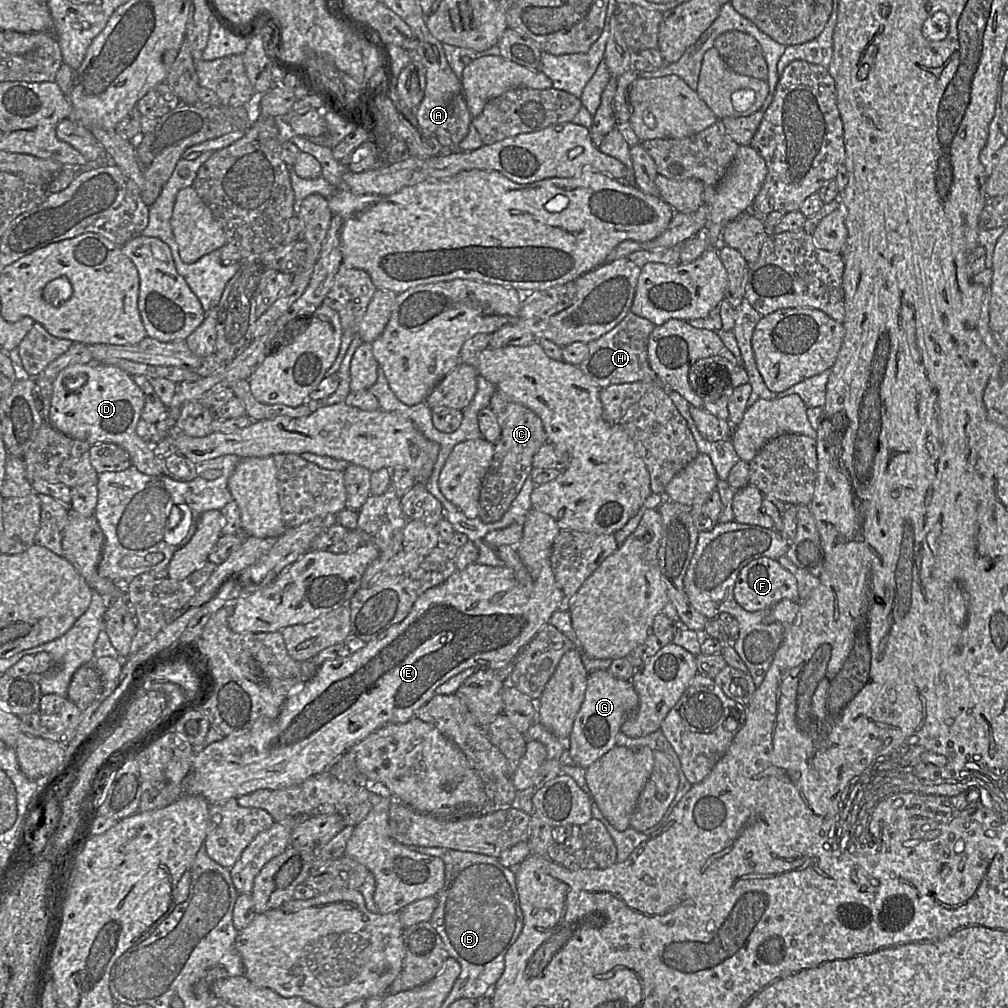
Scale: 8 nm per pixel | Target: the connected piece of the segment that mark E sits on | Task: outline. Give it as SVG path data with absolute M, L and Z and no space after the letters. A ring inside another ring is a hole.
M474 563L462 571L457 570L445 582L428 589L419 596L411 611L402 622L392 626L374 640L367 642L363 648L352 655L321 662L312 678L305 681L294 691L291 691L276 718L258 719L251 728L243 729L235 734L226 736L220 741L204 744L204 746L200 747L193 757L188 773L180 781L182 793L185 793L185 795L200 795L211 805L214 805L230 798L237 799L240 796L260 789L274 790L286 788L299 784L315 774L329 770L348 750L375 730L386 724L405 723L414 718L415 712L437 694L437 688L453 676L468 668L492 670L512 662L535 635L549 623L553 613L564 605L567 605L565 596L557 585L551 564L544 566L537 574L533 574L531 583L521 583L518 581L512 569L505 565L495 567Z

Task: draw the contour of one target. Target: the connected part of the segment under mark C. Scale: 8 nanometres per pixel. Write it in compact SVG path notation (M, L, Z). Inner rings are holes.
M499 391L491 397L489 407L496 415L501 435L495 443L493 459L481 485L479 517L486 523L500 520L519 494L533 468L533 457L548 442L539 416L522 404L510 400Z

